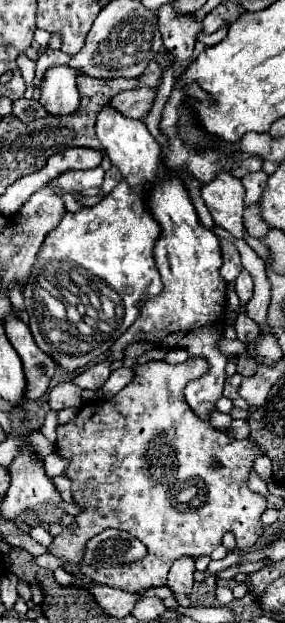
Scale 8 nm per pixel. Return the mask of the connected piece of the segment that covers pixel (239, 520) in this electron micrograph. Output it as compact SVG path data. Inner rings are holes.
M190 357L188 361L176 365L166 361L148 361L134 369L134 379L112 399L82 405L74 421L56 427L58 455L70 461L66 475L72 479L74 501L86 509L76 515L76 531L62 531L52 541L52 545L48 547L52 555L78 563L78 559L82 559L82 547L90 537L108 527L124 529L148 547L148 555L142 559L142 563L100 569L84 567L82 573L96 583L120 587L124 591L138 591L146 587L166 585L168 569L178 557L210 555L222 543L222 535L226 531L232 531L236 535L238 549L242 551L252 547L260 539L260 535L264 533L260 515L268 507L262 495L248 489L248 473L252 469L252 461L256 459L256 455L262 455L262 451L250 439L232 439L225 431L210 427L208 423L198 419L198 415L190 411L190 405L182 395L186 383L202 377L206 371L208 361L202 357ZM212 459L222 463L222 467L212 469ZM82 481L90 481L90 495L82 495Z

